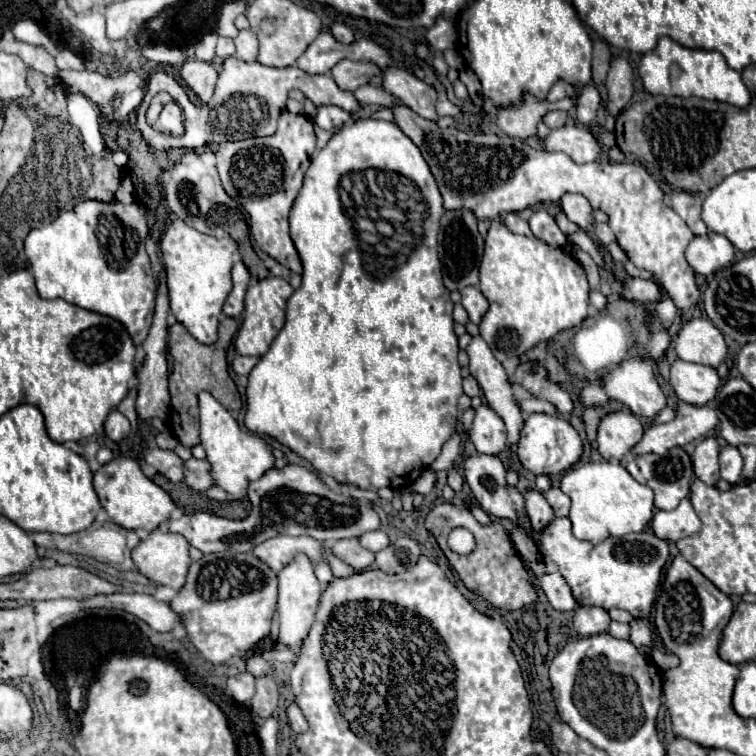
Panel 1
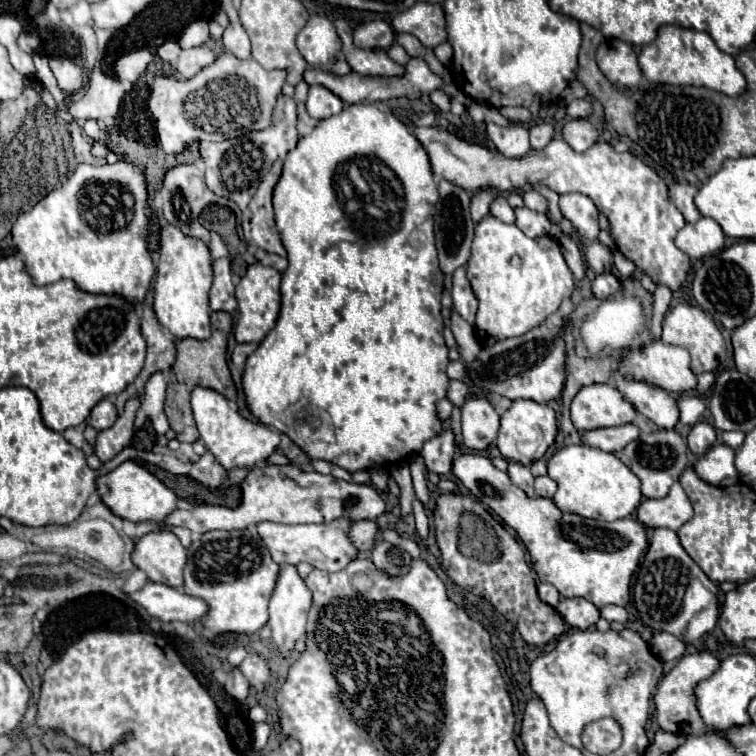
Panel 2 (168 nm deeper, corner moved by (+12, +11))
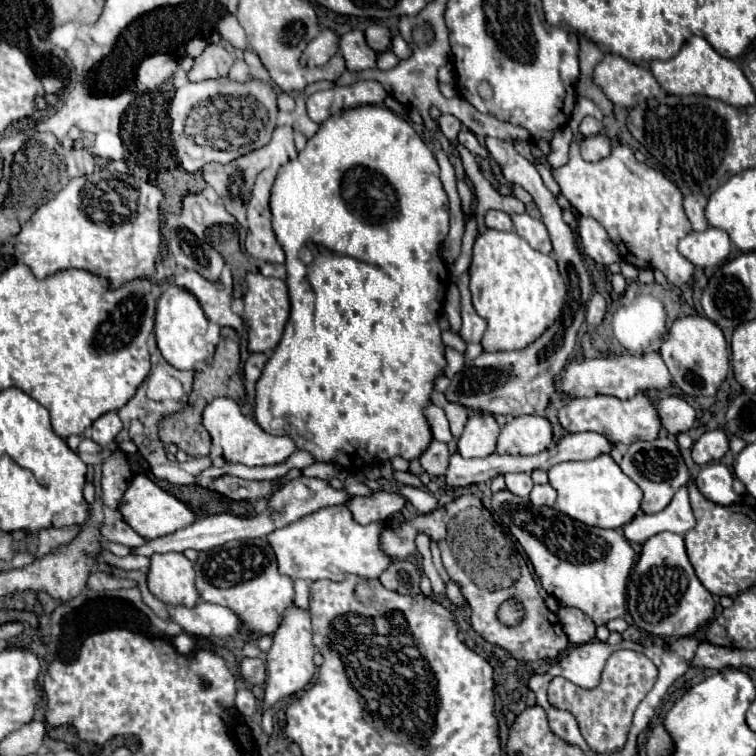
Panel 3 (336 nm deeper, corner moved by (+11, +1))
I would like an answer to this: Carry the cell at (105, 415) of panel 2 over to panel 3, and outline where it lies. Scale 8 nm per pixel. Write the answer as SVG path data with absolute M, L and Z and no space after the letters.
M107 412L107 414L103 414L101 418L97 418L93 422L93 426L91 426L91 438L97 444L105 446L105 444L111 444L115 440L115 436L121 432L121 428L123 428L123 422L117 416L117 412Z

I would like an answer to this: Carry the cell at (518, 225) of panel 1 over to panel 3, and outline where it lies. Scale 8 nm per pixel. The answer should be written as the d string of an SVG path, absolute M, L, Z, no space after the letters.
M489 210L485 216L485 224L487 224L487 228L495 228L495 230L505 230L505 232L513 230L511 218L501 210Z

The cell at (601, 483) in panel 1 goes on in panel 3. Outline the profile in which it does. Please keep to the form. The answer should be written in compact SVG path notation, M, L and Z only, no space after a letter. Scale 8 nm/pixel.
M609 454L585 462L561 462L549 470L549 484L557 490L555 508L563 514L599 528L621 528L639 512L641 488L615 464Z

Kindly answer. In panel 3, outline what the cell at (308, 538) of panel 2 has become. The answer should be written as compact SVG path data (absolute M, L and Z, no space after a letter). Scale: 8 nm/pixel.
M331 506L271 532L269 544L275 550L279 572L291 578L301 578L309 582L329 578L341 582L345 574L357 574L361 578L373 580L379 578L391 562L391 556L381 550L379 542L379 534L383 528L385 522L371 522L361 526L353 520L347 506Z

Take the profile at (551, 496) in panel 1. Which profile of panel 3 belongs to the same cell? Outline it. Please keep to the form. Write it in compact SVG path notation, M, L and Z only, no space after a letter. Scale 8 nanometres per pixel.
M545 484L545 486L533 486L533 490L529 494L529 500L535 506L553 506L555 498L557 498L557 492L549 484Z

